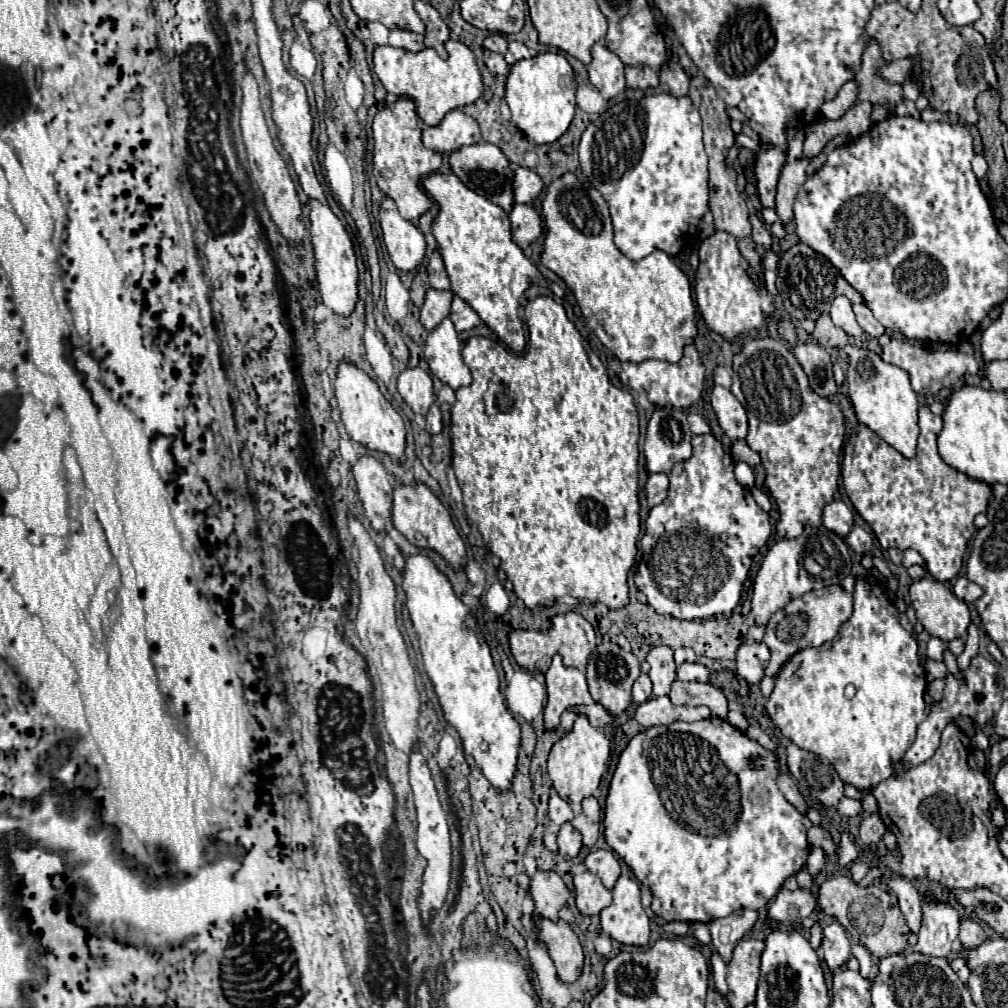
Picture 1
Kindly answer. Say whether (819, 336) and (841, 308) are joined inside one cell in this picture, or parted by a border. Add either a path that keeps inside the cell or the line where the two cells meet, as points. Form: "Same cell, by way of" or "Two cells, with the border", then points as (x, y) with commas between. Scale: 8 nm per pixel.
Two cells, with the border (829, 312), (834, 325), (844, 329), (852, 339)

